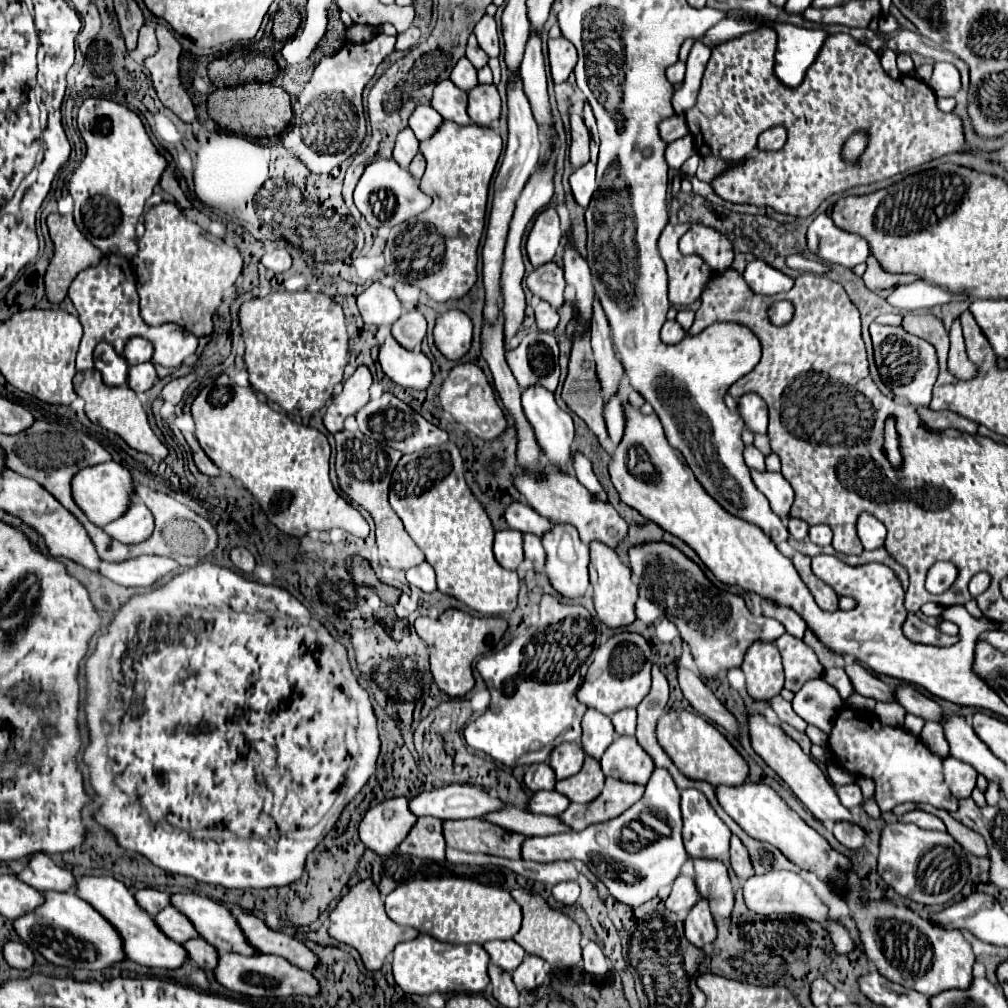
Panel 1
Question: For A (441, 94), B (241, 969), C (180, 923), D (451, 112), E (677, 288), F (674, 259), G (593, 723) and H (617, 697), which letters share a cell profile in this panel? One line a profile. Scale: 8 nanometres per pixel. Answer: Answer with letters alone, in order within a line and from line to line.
A D
B
C
E F
G
H

